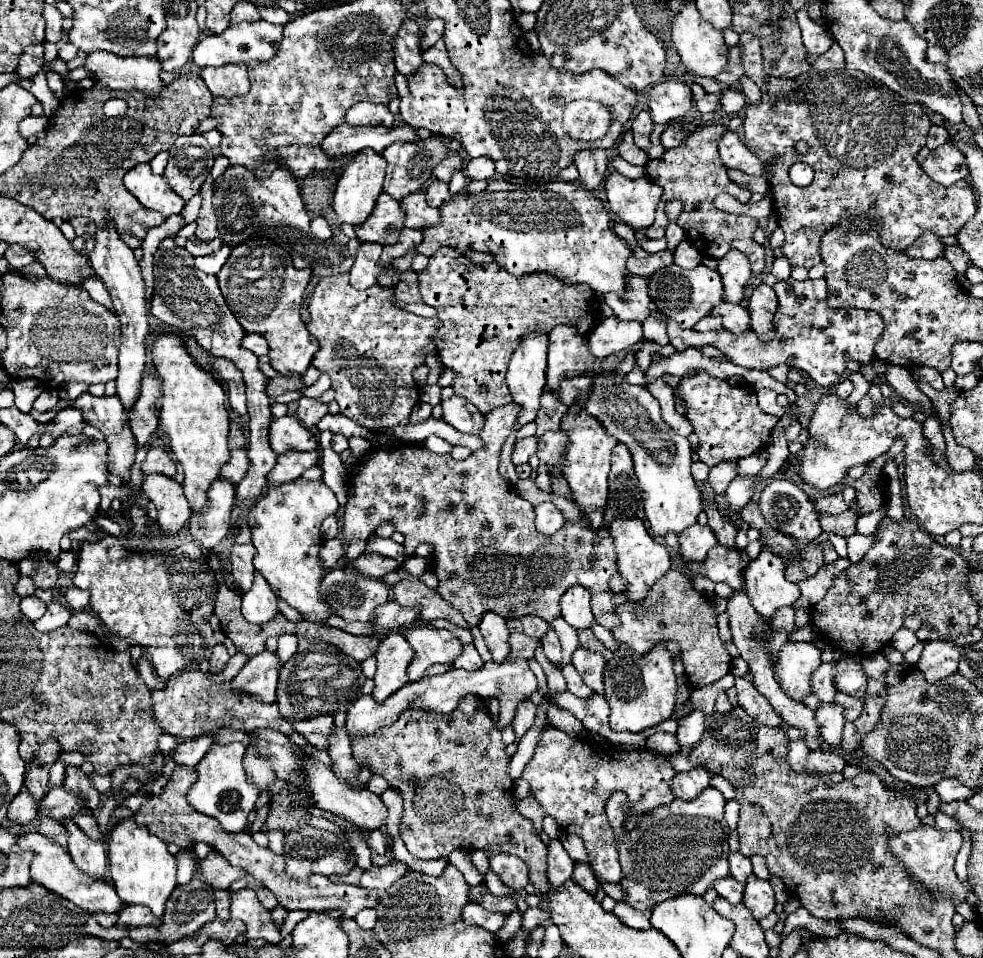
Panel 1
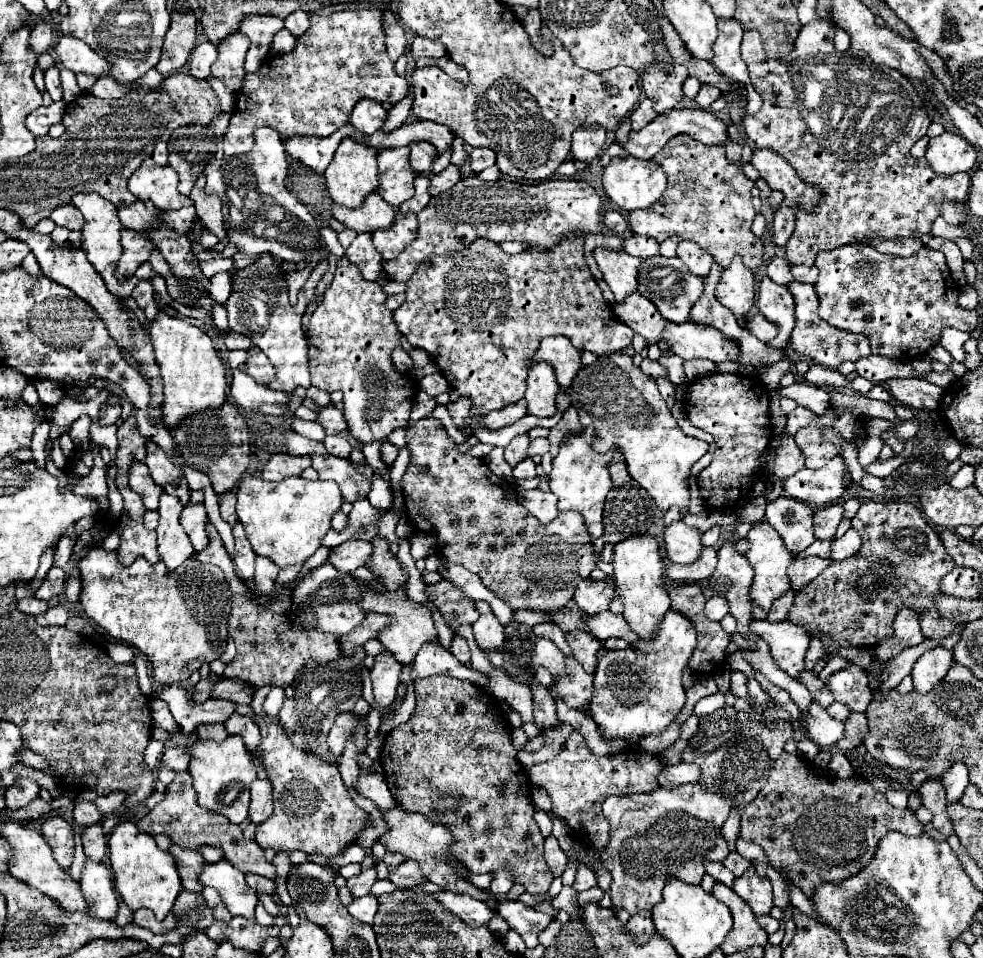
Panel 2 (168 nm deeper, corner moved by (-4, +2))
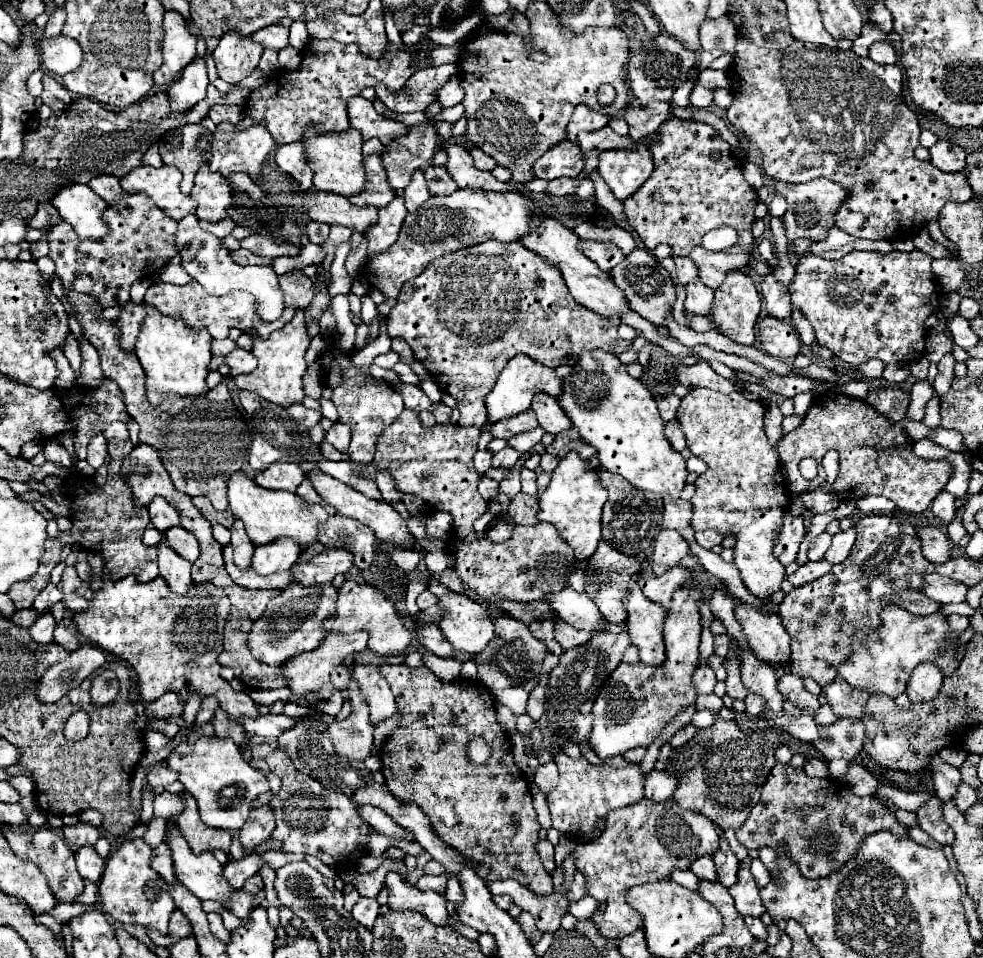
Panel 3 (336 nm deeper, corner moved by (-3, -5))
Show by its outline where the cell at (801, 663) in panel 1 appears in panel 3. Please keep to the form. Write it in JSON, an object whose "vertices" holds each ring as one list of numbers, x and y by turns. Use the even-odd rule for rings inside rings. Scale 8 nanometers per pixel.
{"vertices":[[738,604,734,616,746,634,750,648,760,660,784,662,790,658,790,636,778,614,768,614,748,604]]}

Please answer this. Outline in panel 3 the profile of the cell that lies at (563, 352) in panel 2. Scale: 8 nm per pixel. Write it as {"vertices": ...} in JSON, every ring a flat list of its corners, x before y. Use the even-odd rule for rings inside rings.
{"vertices":[[518,354,516,358,512,358,506,368,502,370,496,386,490,390,490,394,486,396,486,410,488,410,488,426,504,420,504,418,512,418,516,414,522,414,530,408,530,402,534,398,534,394,544,392,550,396,558,396,562,390,562,378,556,376,554,368,542,366,538,362,534,362,532,358]]}

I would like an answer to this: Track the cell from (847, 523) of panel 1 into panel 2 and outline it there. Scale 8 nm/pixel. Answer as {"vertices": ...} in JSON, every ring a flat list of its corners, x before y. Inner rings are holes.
{"vertices":[[867,501,851,519,851,527,862,539,857,557,831,561,817,579,797,593,789,619,805,629,825,631,835,639,837,647,875,647,885,637,893,635,897,611,909,607,919,613,921,629,927,639,953,635,955,627,961,623,953,619,941,621,943,617,937,615,935,597,931,595,941,595,941,589,935,585,955,567,955,563,939,537,935,533,931,537,931,527,919,509,899,501]]}

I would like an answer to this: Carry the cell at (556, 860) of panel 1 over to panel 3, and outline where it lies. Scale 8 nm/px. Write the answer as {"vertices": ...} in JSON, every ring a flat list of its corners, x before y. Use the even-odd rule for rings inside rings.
{"vertices":[[540,840,536,844,536,852,540,854,540,860,542,860,546,872,552,872,556,868,556,864,554,864,554,846,548,840]]}

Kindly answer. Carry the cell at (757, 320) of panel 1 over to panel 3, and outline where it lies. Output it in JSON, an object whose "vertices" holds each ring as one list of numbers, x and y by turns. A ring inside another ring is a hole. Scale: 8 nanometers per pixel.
{"vertices":[[768,274,768,276,762,278,760,290,762,290,762,296,764,296,766,312,768,312,770,316,780,318,780,320,790,318,790,314,792,314,790,294,788,294,788,290,784,288,784,284,780,284,780,282,774,278,774,274]]}

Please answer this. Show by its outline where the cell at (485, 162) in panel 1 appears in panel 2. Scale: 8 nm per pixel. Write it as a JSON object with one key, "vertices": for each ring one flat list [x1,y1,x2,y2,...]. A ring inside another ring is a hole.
{"vertices":[[473,149,469,153,469,167,471,167,471,171,479,173,479,171,491,167,491,165,495,165,493,151,489,151,489,149]]}

